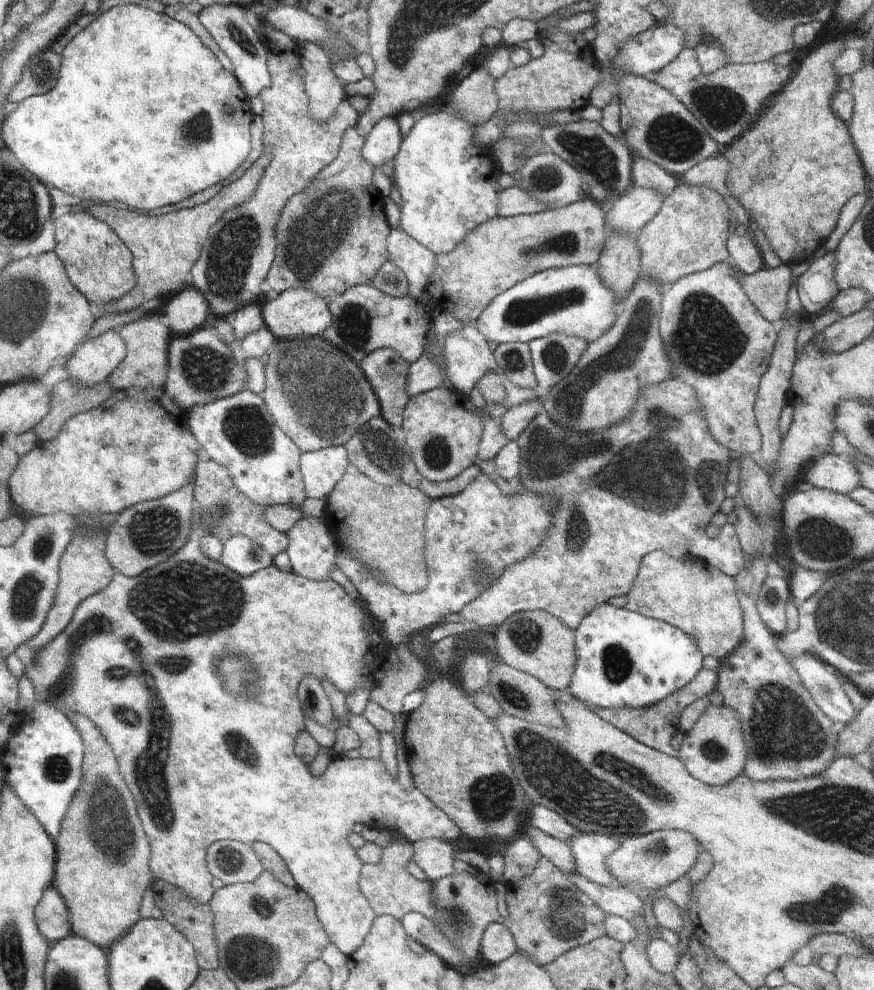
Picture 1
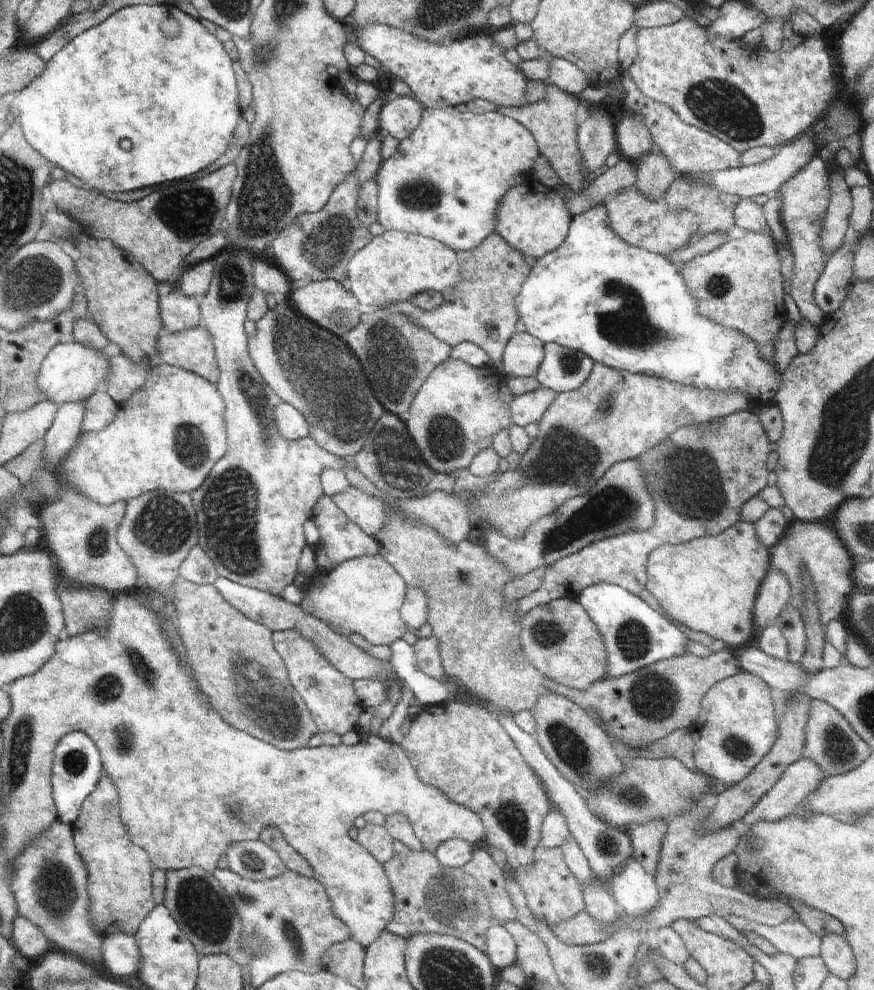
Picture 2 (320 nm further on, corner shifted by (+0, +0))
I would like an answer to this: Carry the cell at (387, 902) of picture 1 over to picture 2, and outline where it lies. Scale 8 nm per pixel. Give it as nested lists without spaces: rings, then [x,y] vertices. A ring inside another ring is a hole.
[[[396,839],[392,841],[392,844],[391,859],[381,863],[391,884],[395,902],[392,920],[386,925],[385,930],[405,939],[414,933],[450,935],[466,941],[485,953],[487,930],[494,924],[494,918],[489,907],[489,898],[480,883],[462,867],[442,866],[433,853],[426,849],[415,851]]]

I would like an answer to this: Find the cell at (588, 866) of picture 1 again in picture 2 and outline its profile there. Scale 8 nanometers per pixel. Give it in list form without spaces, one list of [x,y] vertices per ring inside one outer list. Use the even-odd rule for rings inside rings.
[[[632,856],[608,882],[621,912],[629,917],[644,917],[659,905],[660,893],[655,878]]]

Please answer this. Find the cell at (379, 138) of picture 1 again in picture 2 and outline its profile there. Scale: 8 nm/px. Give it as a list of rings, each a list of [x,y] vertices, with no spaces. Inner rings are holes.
[[[396,96],[394,100],[388,100],[382,105],[379,112],[380,131],[394,135],[398,140],[406,138],[421,121],[425,106],[414,96]]]

